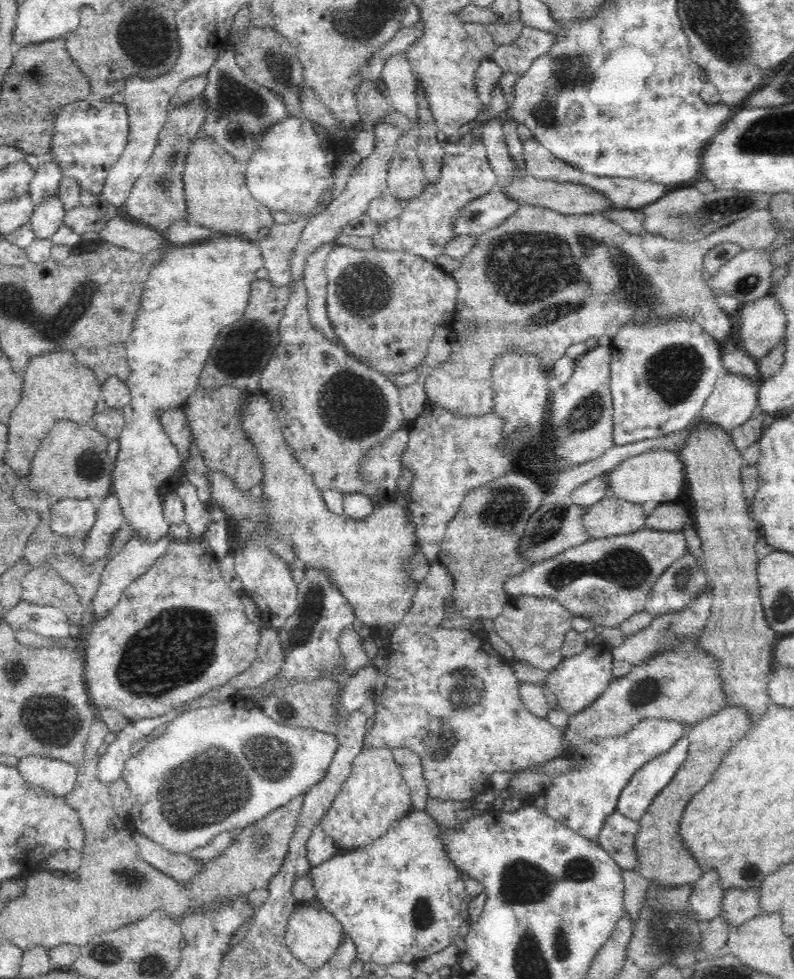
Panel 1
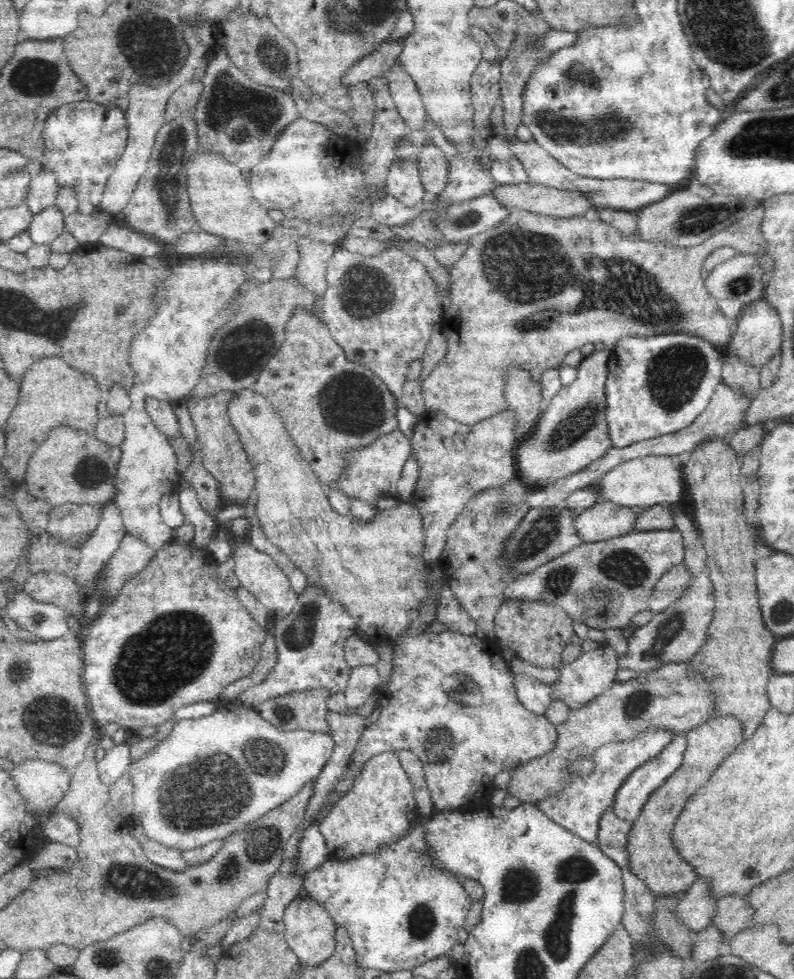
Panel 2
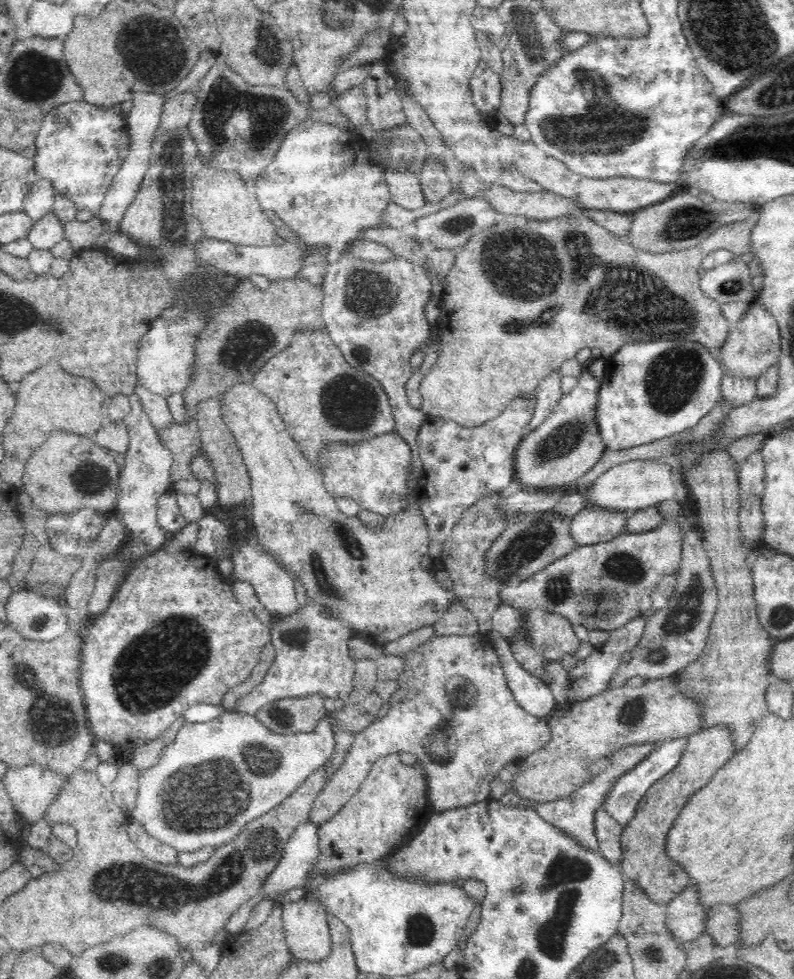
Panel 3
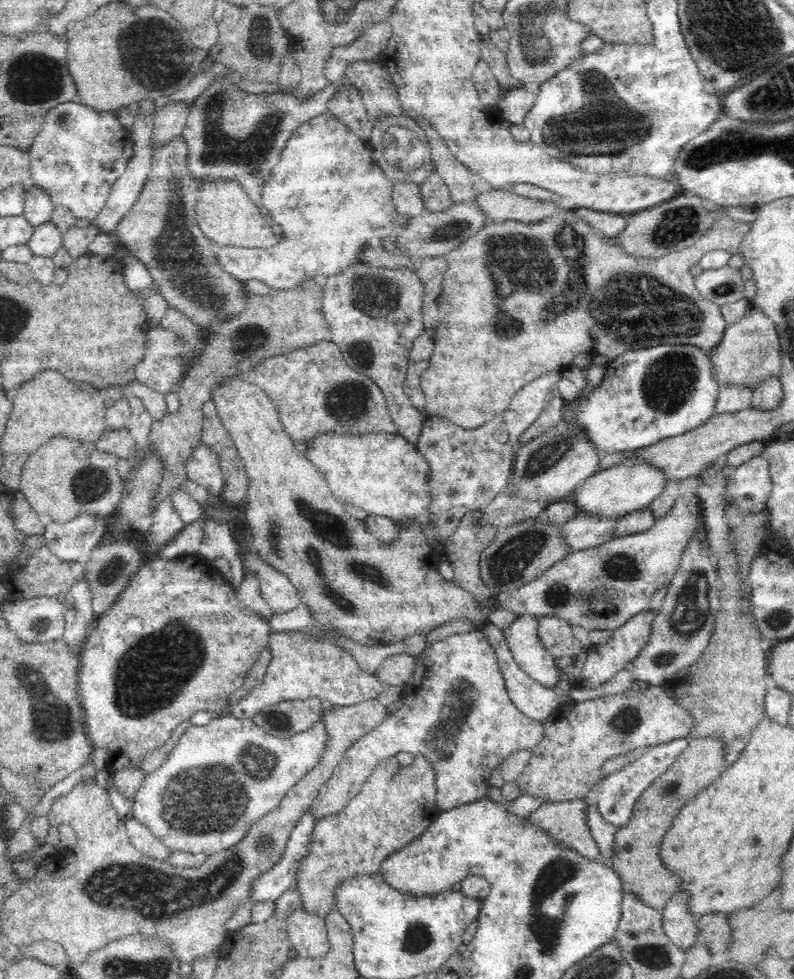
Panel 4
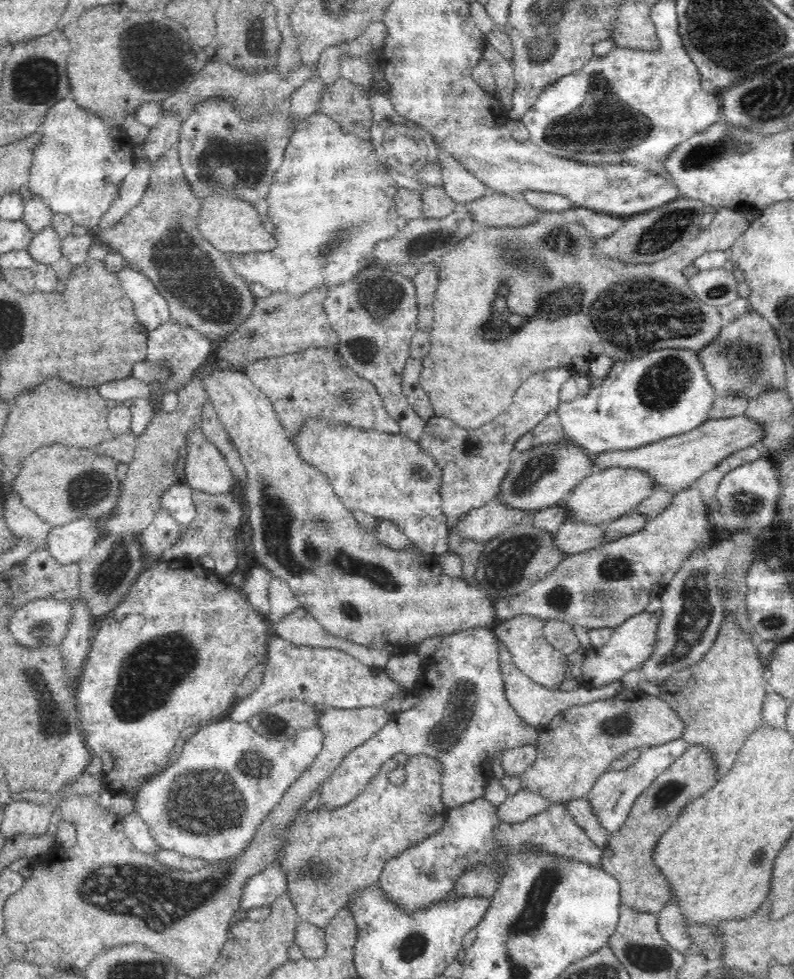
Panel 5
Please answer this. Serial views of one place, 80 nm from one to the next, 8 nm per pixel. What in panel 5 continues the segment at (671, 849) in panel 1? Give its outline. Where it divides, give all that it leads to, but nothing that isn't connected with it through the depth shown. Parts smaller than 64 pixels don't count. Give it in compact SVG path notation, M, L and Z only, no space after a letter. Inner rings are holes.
M689 745L688 750L662 772L655 782L636 800L627 816L626 823L608 839L600 867L610 872L620 883L620 903L636 912L659 913L671 901L672 887L653 861L653 850L680 812L684 804L694 802L716 784L716 766L710 753L700 745Z

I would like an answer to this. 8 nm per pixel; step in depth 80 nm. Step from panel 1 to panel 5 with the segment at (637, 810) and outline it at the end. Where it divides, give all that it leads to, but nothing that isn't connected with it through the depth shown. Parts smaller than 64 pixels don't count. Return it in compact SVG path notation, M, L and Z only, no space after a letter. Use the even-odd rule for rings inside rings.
M682 738L672 739L662 745L651 746L643 749L640 759L626 770L609 770L602 774L592 790L584 798L588 799L592 812L595 812L596 819L600 820L600 825L604 831L611 835L616 833L626 823L627 816L636 800L642 795L644 790L652 786L656 778L668 770L685 750L688 750L689 744Z

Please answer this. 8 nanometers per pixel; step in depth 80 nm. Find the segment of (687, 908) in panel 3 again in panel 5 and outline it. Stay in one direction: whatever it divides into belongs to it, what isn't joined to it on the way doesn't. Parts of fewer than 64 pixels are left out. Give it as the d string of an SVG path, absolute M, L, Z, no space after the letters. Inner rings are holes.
M670 901L663 906L658 915L658 930L661 937L674 950L688 953L691 940L686 934L688 926L684 924L684 915L680 905L676 901Z

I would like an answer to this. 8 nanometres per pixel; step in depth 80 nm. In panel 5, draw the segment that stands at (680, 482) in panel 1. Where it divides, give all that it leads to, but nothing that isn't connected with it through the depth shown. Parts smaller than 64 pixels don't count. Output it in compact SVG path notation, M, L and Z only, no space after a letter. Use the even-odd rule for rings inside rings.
M608 468L580 481L559 505L567 508L569 520L584 524L606 524L634 512L635 506L648 498L655 488L655 482L643 470Z

